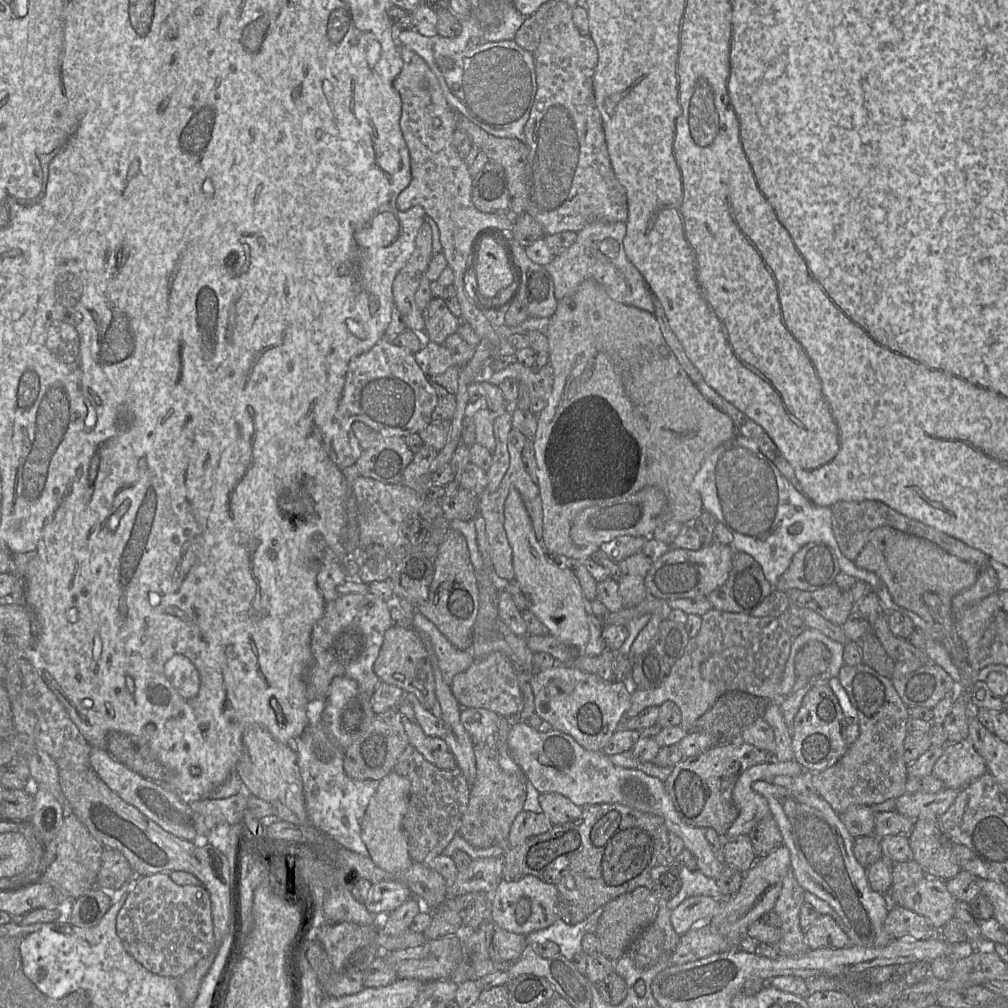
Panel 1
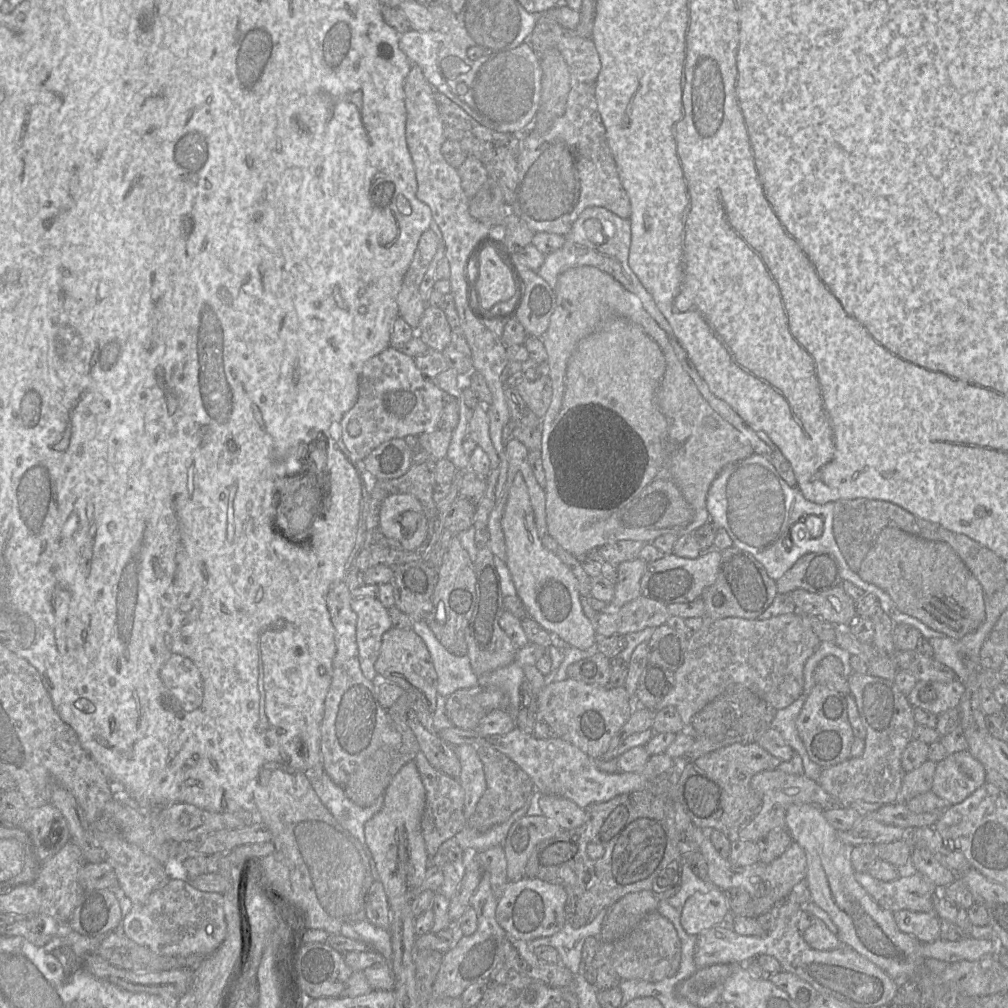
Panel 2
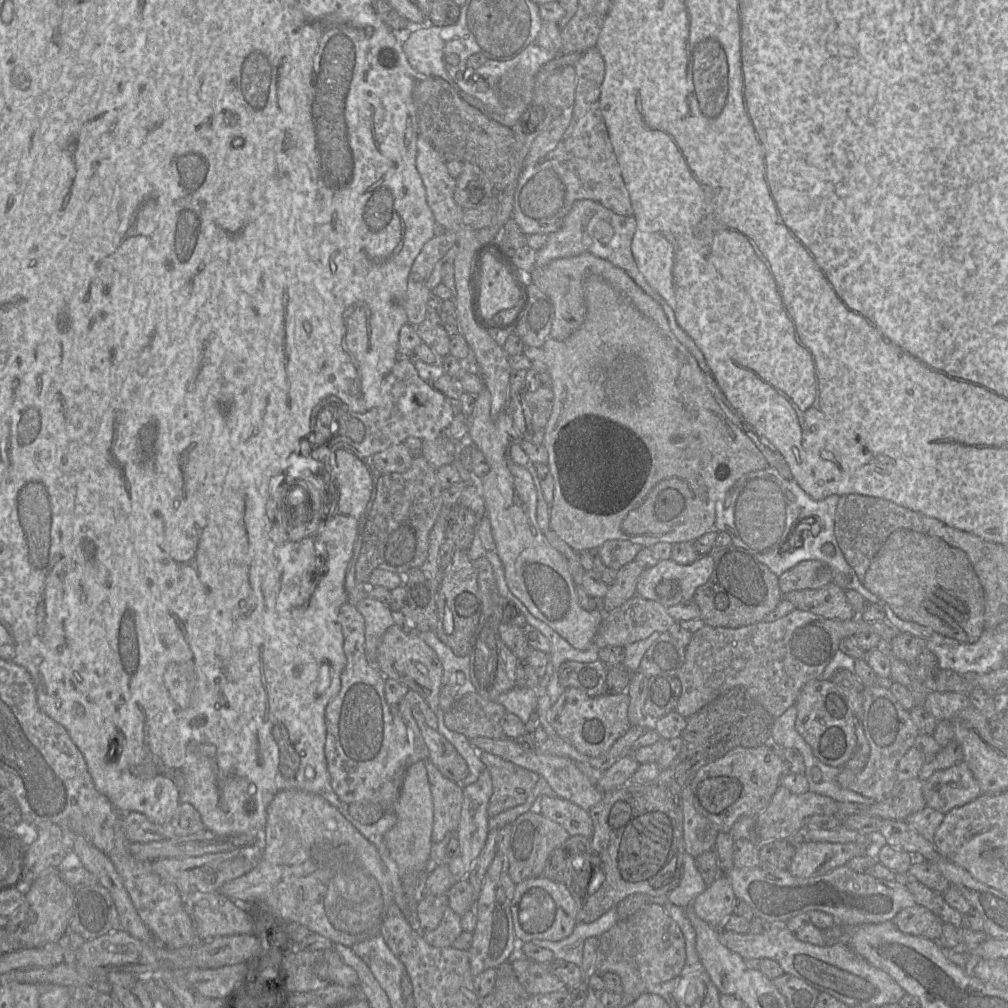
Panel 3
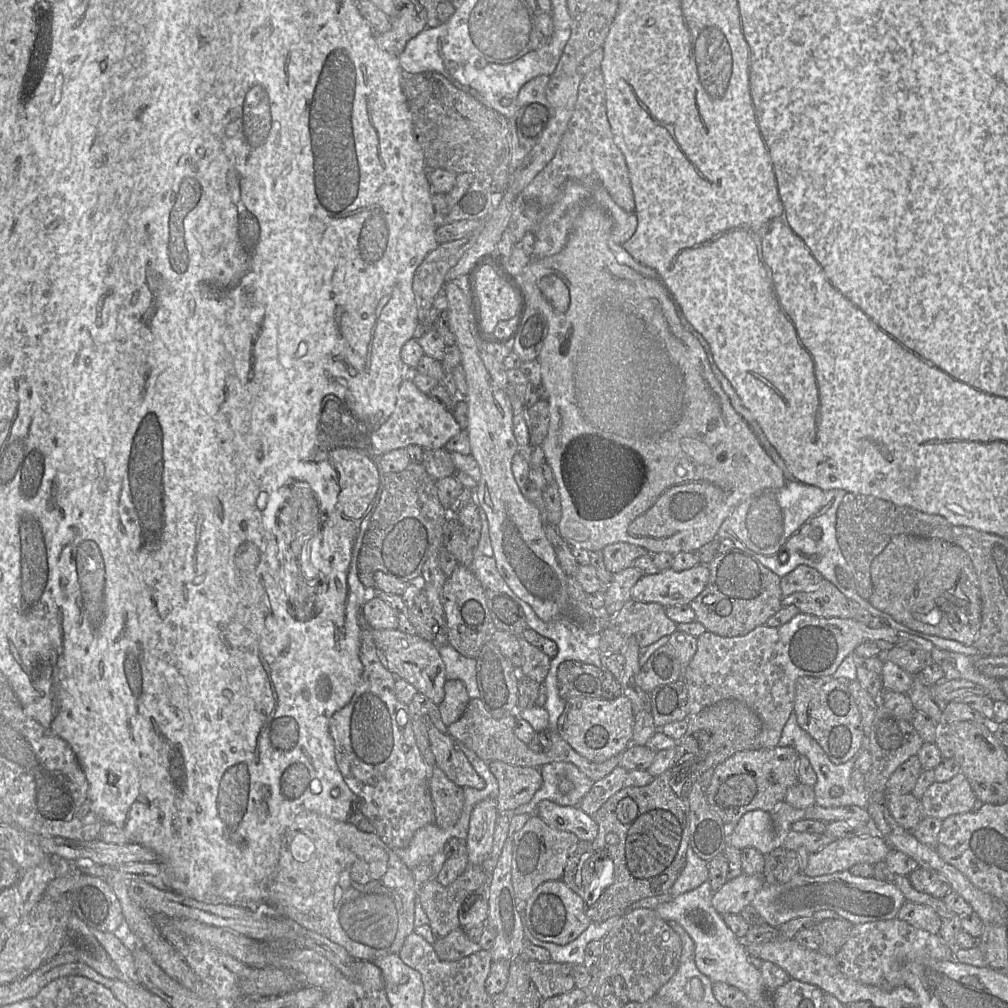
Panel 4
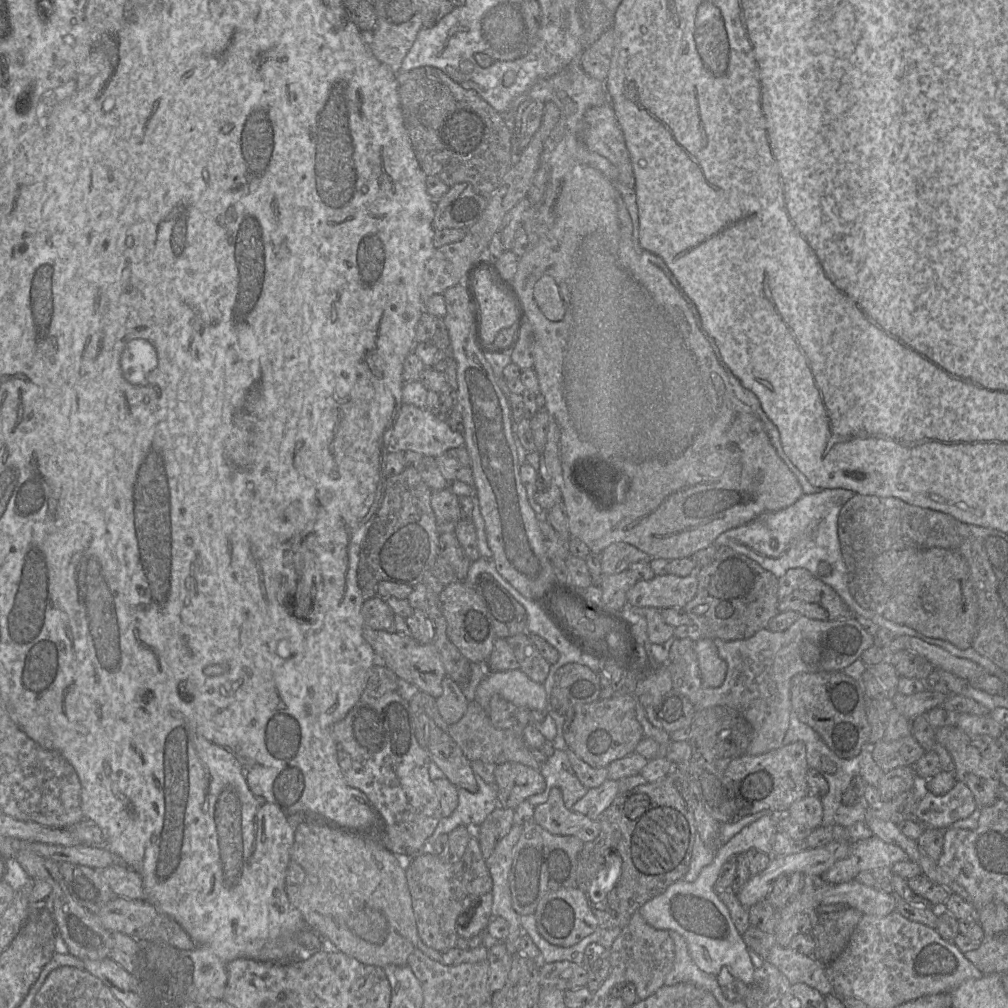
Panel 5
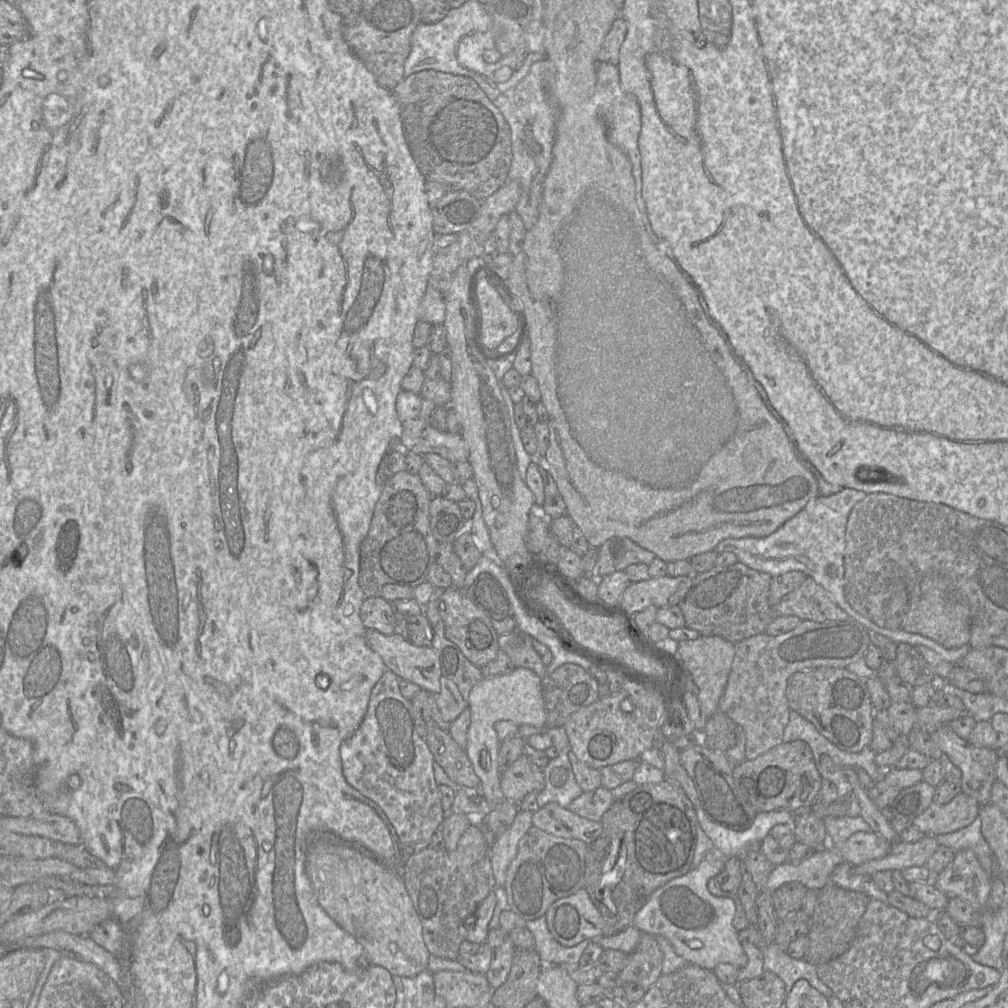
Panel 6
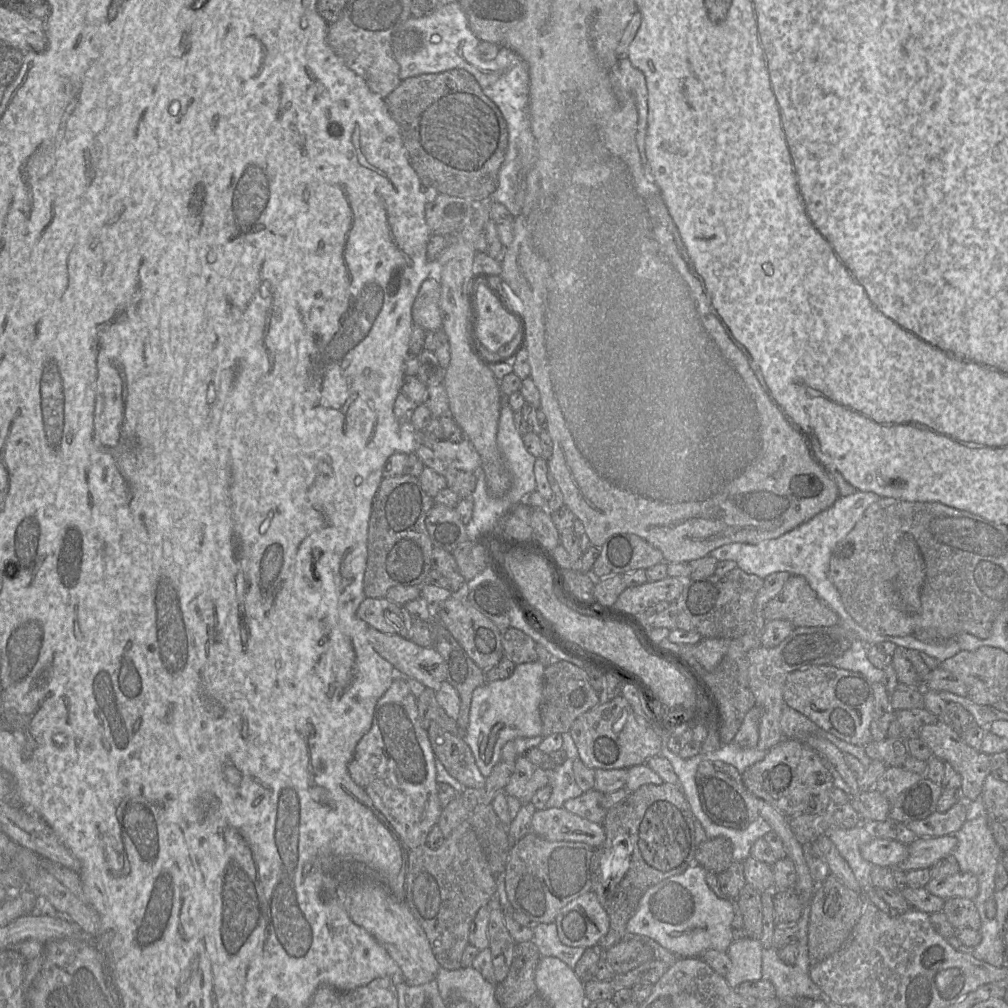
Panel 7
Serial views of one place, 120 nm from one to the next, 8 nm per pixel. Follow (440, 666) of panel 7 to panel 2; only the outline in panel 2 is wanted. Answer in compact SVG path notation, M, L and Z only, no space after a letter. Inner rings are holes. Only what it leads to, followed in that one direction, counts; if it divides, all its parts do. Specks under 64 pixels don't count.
M392 627L383 634L375 670L381 680L395 683L405 691L415 692L421 697L431 714L436 710L438 695L437 672L426 644L413 629L400 630Z

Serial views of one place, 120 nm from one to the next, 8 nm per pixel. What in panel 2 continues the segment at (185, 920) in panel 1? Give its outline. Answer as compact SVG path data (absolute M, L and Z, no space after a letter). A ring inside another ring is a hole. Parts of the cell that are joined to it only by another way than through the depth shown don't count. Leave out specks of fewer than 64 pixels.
M170 878L164 886L153 891L143 904L132 905L130 911L123 916L122 927L124 934L131 940L160 955L210 955L222 944L227 934L224 896L198 890L188 880Z

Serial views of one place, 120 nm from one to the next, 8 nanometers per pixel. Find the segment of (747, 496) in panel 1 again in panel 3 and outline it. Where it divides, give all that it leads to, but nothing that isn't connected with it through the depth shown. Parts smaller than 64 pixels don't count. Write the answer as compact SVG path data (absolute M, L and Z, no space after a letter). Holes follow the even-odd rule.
M768 466L743 475L717 501L715 530L728 533L735 546L750 552L778 577L805 560L825 562L832 571L833 583L844 591L855 590L869 603L880 605L886 615L885 622L889 622L900 632L910 633L937 645L960 644L959 641L943 636L931 628L902 620L884 600L866 589L859 581L835 537L835 513L840 497L834 494L824 500L814 500L794 480L785 479L776 469ZM813 520L820 524L820 532L817 535L813 535L809 524L805 523Z

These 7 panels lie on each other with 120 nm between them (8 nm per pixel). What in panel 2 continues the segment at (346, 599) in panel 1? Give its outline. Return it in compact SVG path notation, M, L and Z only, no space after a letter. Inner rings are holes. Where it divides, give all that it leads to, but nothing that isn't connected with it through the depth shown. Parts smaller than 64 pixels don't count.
M353 598L351 608L357 615L356 641L359 653L359 663L366 679L378 683L381 678L375 670L379 657L382 637L392 628L388 610L378 598Z

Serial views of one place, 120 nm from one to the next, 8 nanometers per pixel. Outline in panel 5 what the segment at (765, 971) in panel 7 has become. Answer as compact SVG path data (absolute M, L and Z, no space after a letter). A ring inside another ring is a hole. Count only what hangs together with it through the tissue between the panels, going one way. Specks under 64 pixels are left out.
M775 944L765 957L765 961L774 965L791 985L807 984L823 996L833 993L833 988L825 975L825 965L813 956L806 956L791 947Z

